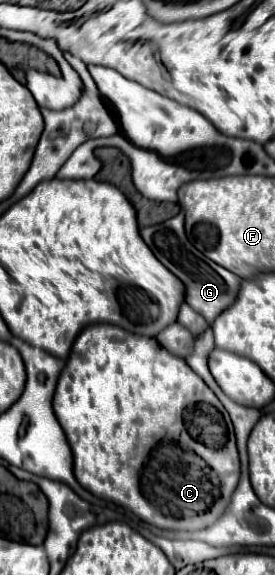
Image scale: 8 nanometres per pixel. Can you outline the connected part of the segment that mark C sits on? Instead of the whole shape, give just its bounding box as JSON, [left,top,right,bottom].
[52,324,240,530]

